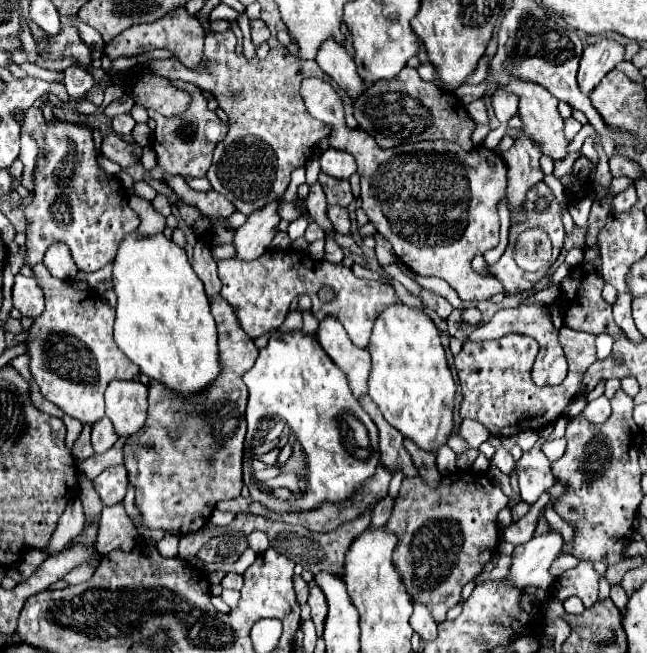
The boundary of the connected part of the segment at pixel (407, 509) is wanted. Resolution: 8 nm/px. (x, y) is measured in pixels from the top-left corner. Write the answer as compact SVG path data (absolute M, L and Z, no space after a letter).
M457 471L453 477L443 477L435 489L429 487L421 477L403 479L391 511L391 519L387 521L387 529L397 535L393 563L407 587L409 597L415 603L425 603L437 623L443 623L447 611L461 601L463 585L471 581L495 555L495 547L499 545L497 513L503 507L507 507L505 493L489 479L489 475L483 473Z

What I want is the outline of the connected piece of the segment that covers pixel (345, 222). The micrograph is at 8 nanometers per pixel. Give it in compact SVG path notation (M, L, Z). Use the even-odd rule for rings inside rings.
M329 205L329 207L327 207L327 217L329 217L329 221L333 223L333 227L335 227L337 233L341 233L341 235L349 235L351 219L349 219L349 213L347 213L345 207Z

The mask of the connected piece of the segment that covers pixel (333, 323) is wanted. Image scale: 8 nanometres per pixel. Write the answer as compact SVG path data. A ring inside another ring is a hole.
M325 317L319 325L319 345L331 361L347 375L355 399L367 395L367 379L371 373L369 351L355 347L335 317Z

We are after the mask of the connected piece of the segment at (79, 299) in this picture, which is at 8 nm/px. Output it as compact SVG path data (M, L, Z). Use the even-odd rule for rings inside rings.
M37 263L33 267L33 273L37 277L39 287L45 291L45 311L39 315L29 329L29 355L31 355L31 375L33 381L39 385L45 399L55 403L65 415L79 419L83 425L95 425L103 415L103 393L111 379L133 379L139 373L139 367L131 363L123 351L113 341L113 321L115 321L115 309L109 307L99 295L91 295L89 291L73 291L67 281L51 277L47 267L43 263Z

